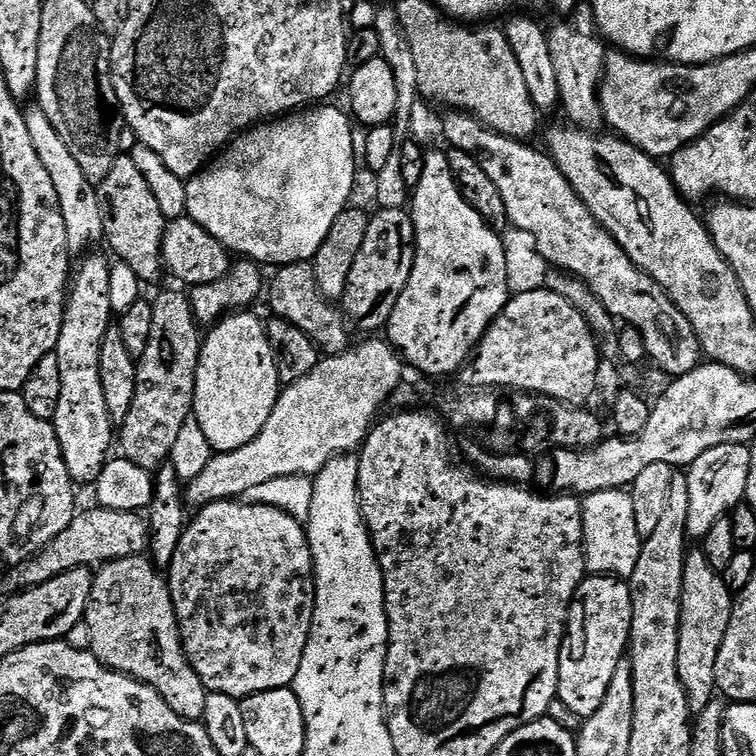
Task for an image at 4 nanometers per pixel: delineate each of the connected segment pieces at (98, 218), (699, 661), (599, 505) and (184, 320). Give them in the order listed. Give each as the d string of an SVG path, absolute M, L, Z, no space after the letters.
M32 106L24 112L26 130L30 130L30 142L34 142L34 150L38 150L38 158L42 158L42 166L46 166L46 174L50 174L50 182L54 182L54 191L58 193L58 206L62 206L62 222L66 222L66 238L69 253L84 254L91 244L100 244L104 238L102 230L102 210L98 206L97 185L89 182L86 174L82 174L82 166L74 154L66 147L66 142L58 138L58 130L50 126L50 118L39 106Z
M702 550L689 551L684 558L682 574L682 602L680 603L680 633L678 634L678 678L686 690L689 713L706 710L706 706L717 695L714 666L718 666L718 650L722 650L722 638L726 638L726 626L730 626L730 614L734 603L733 593L728 593L725 577L710 566Z
M631 491L589 492L582 500L584 523L584 567L598 576L627 578L638 566L638 554L642 543L641 521L634 514Z
M164 292L151 301L154 326L150 346L136 366L136 389L130 414L118 428L118 448L122 456L149 473L169 463L178 432L192 415L194 382L200 361L202 328L192 313L192 301L180 292Z

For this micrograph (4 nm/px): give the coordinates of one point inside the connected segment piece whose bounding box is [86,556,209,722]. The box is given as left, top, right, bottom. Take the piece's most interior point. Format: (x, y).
(132, 622)

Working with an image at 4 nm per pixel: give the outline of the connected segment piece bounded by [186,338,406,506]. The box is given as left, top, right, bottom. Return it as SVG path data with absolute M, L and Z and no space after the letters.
M368 338L365 344L357 343L355 346L349 347L348 351L340 352L336 356L324 356L318 366L314 366L314 370L310 370L310 374L306 374L306 378L302 378L298 382L287 385L281 391L278 402L274 406L274 414L270 414L270 418L266 421L266 426L262 426L262 434L258 434L258 438L254 438L254 442L246 442L246 446L238 446L238 450L230 450L229 452L217 452L213 455L209 465L206 466L202 474L199 474L193 480L187 481L186 484L186 500L189 505L203 506L205 504L213 504L216 500L235 500L237 498L247 497L248 492L254 486L262 485L270 482L273 478L286 478L287 476L311 476L315 477L317 472L322 470L322 466L326 466L326 462L330 462L335 456L343 456L352 454L357 451L367 440L369 432L372 431L377 423L378 417L381 415L380 407L387 405L392 398L393 390L402 383L403 372L406 372L405 365L402 363L402 357L387 339L372 340L376 338Z

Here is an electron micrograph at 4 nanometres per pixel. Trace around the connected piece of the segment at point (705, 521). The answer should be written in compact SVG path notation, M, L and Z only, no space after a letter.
M723 444L706 450L687 469L688 489L690 490L690 514L688 515L688 534L696 542L703 541L706 534L710 534L710 526L718 522L718 518L728 516L747 497L748 479L750 478L750 454L753 449L748 444Z

